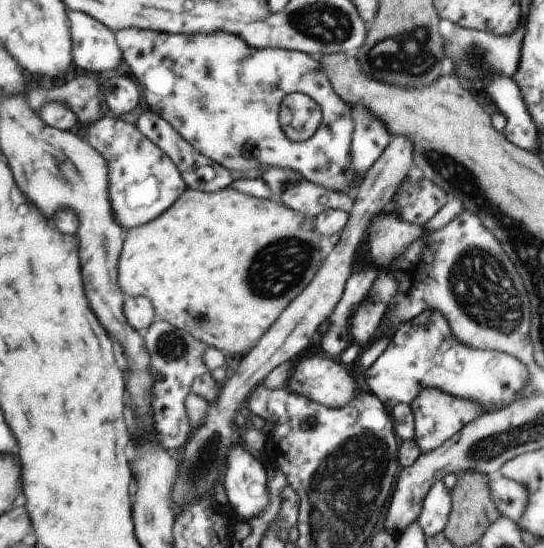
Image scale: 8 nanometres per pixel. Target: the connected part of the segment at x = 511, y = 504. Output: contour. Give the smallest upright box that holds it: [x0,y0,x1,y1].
[487,475,527,522]

